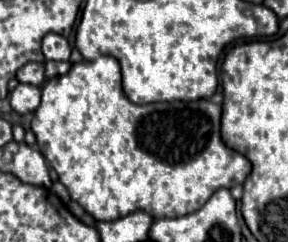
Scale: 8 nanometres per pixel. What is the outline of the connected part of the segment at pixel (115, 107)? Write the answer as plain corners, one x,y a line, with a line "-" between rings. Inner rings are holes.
102,55
96,61
74,63
66,75
46,81
42,103
34,111
32,131
38,151
56,169
70,197
94,219
114,221
134,211
146,211
154,219
160,219
194,213
216,189
230,189
246,181
252,165
220,139
220,115
222,107
210,99
134,105
122,91
120,63
110,55

